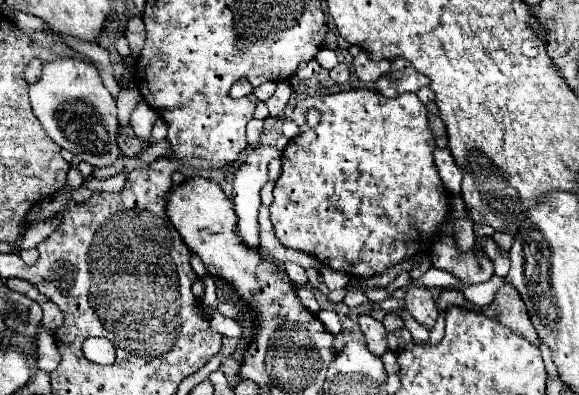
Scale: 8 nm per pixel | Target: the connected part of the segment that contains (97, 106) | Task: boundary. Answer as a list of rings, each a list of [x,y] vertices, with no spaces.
[[[65,56],[43,64],[41,78],[29,84],[29,98],[43,130],[61,148],[71,150],[83,162],[89,162],[95,168],[115,164],[119,156],[117,108],[93,64],[75,56]]]

